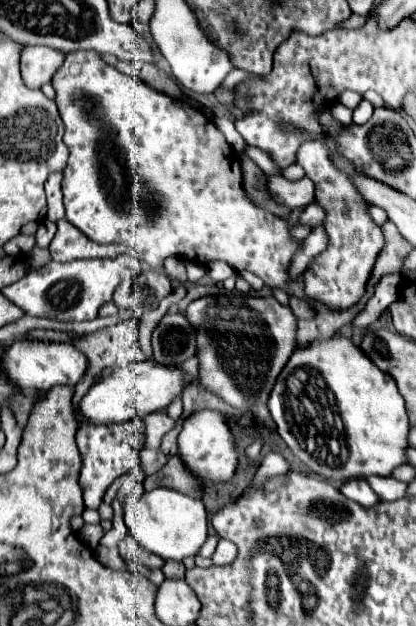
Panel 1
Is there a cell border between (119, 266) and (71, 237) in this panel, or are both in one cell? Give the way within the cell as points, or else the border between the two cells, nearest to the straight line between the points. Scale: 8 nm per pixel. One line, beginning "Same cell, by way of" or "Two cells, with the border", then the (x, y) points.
Two cells, with the border (51, 260), (60, 263), (65, 263), (66, 261), (71, 261), (74, 259), (91, 259), (106, 257), (114, 258), (128, 251)

